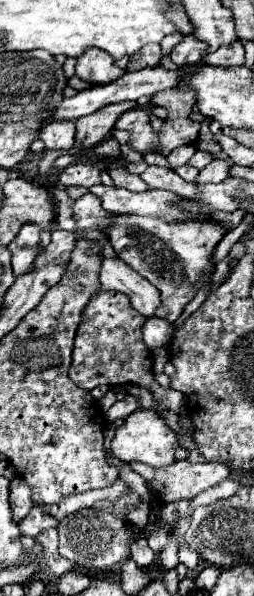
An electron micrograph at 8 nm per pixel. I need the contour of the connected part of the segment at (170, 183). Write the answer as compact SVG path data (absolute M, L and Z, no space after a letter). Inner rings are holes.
M147 167L145 173L141 175L143 181L147 181L153 189L167 189L173 191L185 199L199 199L201 191L195 183L187 183L183 181L173 169L163 169L163 167Z

